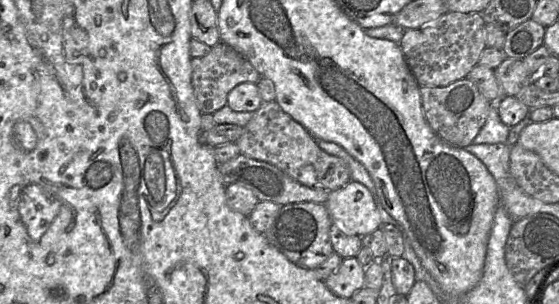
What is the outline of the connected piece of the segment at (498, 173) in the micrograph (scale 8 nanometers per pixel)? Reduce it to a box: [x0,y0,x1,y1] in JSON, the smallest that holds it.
[464,143,511,183]

